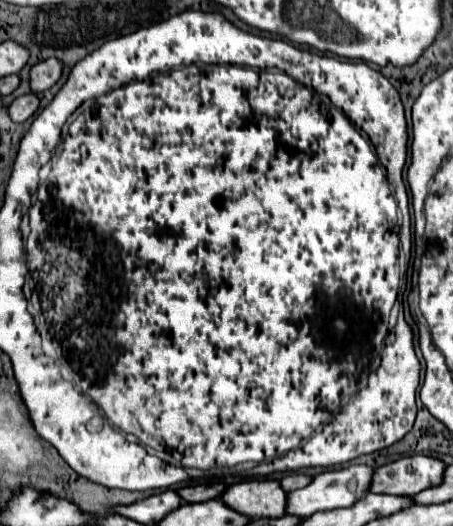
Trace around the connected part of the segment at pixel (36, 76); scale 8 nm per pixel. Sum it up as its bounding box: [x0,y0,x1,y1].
[29,58,61,94]

